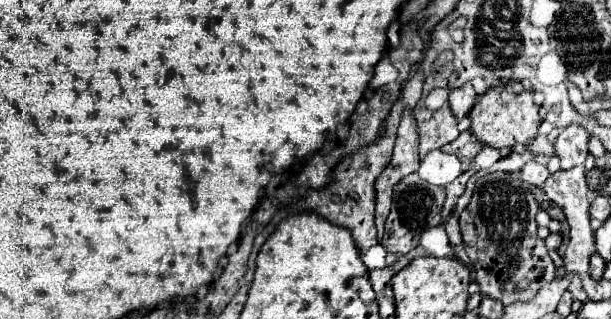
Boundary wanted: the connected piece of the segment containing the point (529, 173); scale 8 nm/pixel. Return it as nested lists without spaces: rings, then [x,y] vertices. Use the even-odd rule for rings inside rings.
[[[529,161],[529,163],[521,169],[521,179],[523,179],[525,183],[535,185],[535,187],[543,187],[543,183],[547,181],[547,177],[549,177],[547,167],[541,165],[541,163],[535,163],[535,161]]]

